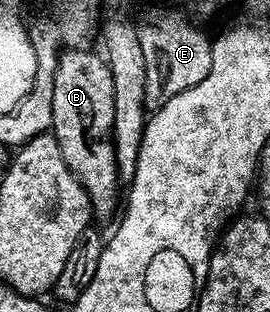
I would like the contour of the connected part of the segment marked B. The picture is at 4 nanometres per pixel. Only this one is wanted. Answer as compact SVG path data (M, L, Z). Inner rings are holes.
M67 47L59 54L57 75L53 79L50 132L60 145L69 171L79 178L88 193L92 214L96 218L114 218L121 205L121 182L113 139L113 75L110 64L100 54L99 58L89 50L87 47Z

